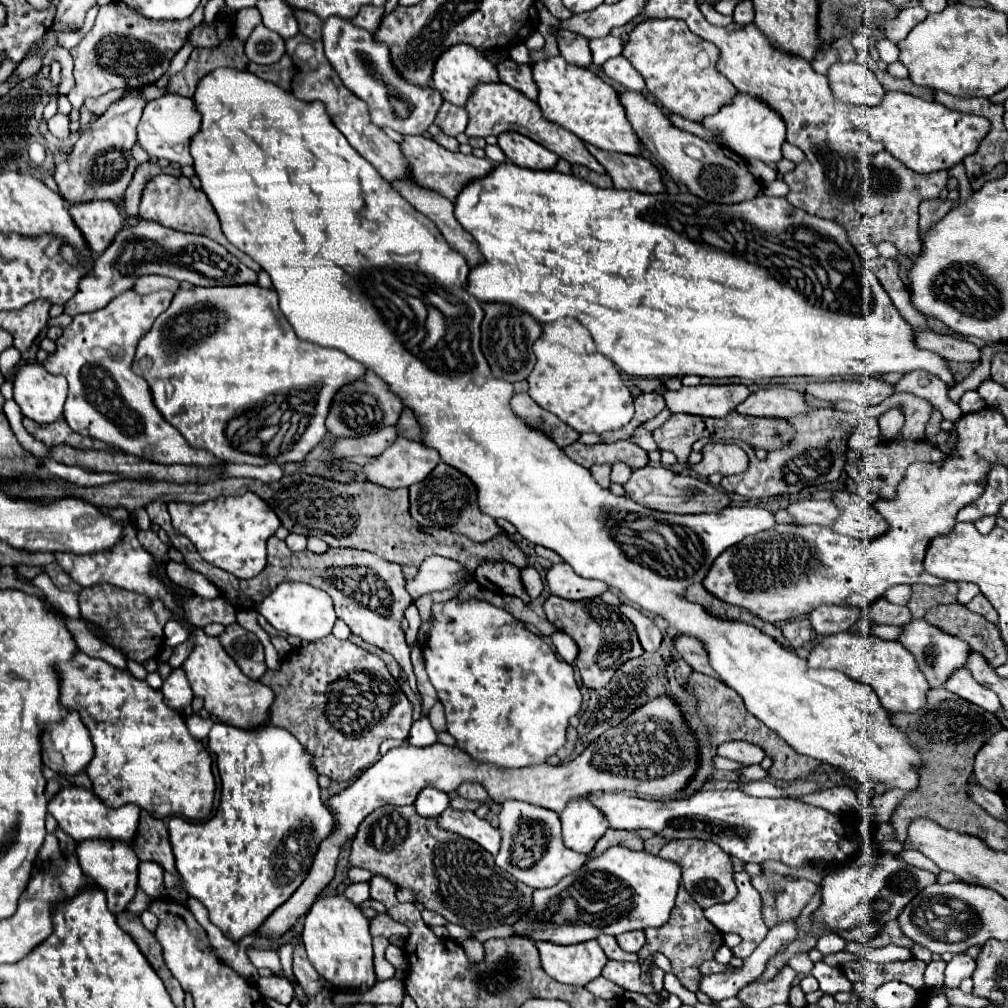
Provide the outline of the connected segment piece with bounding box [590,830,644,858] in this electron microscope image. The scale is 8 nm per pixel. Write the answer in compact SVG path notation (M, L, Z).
M606 830L606 834L598 840L598 844L596 844L594 852L590 854L590 858L602 854L606 848L610 848L610 846L614 846L614 844L618 844L618 846L626 846L626 848L630 848L630 850L644 850L644 840L642 840L636 832Z

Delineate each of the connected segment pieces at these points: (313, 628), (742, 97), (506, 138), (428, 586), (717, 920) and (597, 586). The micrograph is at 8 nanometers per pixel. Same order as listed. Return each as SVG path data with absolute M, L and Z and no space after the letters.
M282 582L280 586L276 586L276 590L272 590L272 594L268 594L268 598L264 598L264 602L258 606L258 612L276 630L292 634L292 636L300 636L302 640L308 640L308 642L328 636L336 622L330 596L320 588L312 588L300 582Z
M738 94L732 104L720 108L718 114L708 116L702 122L706 128L712 130L720 130L722 132L722 144L730 150L734 150L736 154L744 156L744 158L758 158L766 164L776 164L782 160L782 150L780 146L786 140L786 126L782 122L782 118L768 108L764 102L756 100L754 96L748 94Z
M504 132L498 136L498 146L504 150L506 158L522 168L530 170L554 170L556 162L560 160L556 154L546 150L534 140L528 140L516 132Z
M428 556L418 566L418 574L406 580L406 590L416 600L428 592L444 590L446 586L456 584L458 578L464 578L464 570L458 562L442 556Z
M734 872L734 882L738 886L738 894L734 900L726 902L726 904L716 904L704 910L704 916L720 930L720 932L734 932L742 938L740 946L732 948L732 954L736 958L748 958L748 954L752 954L752 950L764 940L764 934L768 934L768 928L762 922L762 904L760 904L760 894L754 890L754 886L750 884L750 876L746 872Z
M566 562L552 566L550 572L546 574L546 582L554 596L560 596L566 600L592 600L602 596L608 590L608 584L604 582L580 578Z

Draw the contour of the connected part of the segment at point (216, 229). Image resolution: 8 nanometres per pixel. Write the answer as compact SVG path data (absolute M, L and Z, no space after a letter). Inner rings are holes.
M158 174L154 176L142 194L142 202L140 202L140 216L144 220L150 222L162 222L162 226L168 226L172 230L180 230L180 232L190 232L190 234L202 234L212 238L214 242L222 244L230 254L234 254L236 258L240 258L240 262L244 262L248 268L252 268L254 272L260 272L262 268L244 252L240 252L236 246L232 246L226 236L220 230L220 222L218 222L218 214L214 210L214 206L208 202L206 194L202 190L196 190L190 180L186 176L172 176L172 174Z

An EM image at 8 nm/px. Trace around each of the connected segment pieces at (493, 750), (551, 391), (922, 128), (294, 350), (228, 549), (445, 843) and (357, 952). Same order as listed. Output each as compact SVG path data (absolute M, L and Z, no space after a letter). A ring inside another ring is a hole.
M452 598L448 602L440 602L440 604L434 604L432 606L432 616L430 616L430 630L428 630L428 640L424 644L424 664L426 664L426 672L428 672L428 678L432 682L432 686L436 688L438 692L438 700L444 704L444 710L446 710L446 722L448 722L448 732L456 738L456 746L462 748L464 752L468 752L474 760L478 762L490 762L490 764L496 764L500 768L522 768L522 766L534 766L534 764L542 764L546 762L548 756L556 754L558 748L564 746L566 742L566 728L568 728L568 722L570 718L580 710L580 704L582 704L582 694L578 690L578 684L576 684L576 678L574 678L574 670L568 662L564 662L562 658L556 656L554 648L538 638L536 634L532 634L528 628L522 626L520 620L516 620L512 614L508 614L506 610L502 608L496 608L492 606L490 602L484 602L484 600L460 600L460 598Z
M560 318L542 326L542 336L534 342L536 366L528 376L530 390L538 406L556 414L576 432L596 432L624 428L634 416L632 394L620 378L614 362L604 358L594 346L592 336L574 318Z
M886 92L884 100L872 108L850 106L848 120L872 140L884 142L886 150L894 158L922 174L950 170L960 164L966 156L978 150L978 144L990 130L990 122L984 116L956 112L938 102L926 102L904 92Z
M216 286L216 288L178 290L174 294L170 308L164 314L160 314L154 326L140 338L134 358L136 368L142 358L152 360L152 368L144 376L152 386L156 408L174 428L180 430L180 434L192 448L204 448L214 456L222 458L224 462L256 464L256 466L264 466L270 462L280 466L286 462L302 462L304 456L316 444L320 444L326 434L324 420L334 394L344 384L364 376L364 366L348 358L344 352L300 340L278 308L276 290L266 290L262 286ZM194 310L212 310L218 314L214 332L200 338L198 328L194 328L190 322L184 324L186 320L182 316L192 316ZM156 380L170 380L174 386L174 394L166 398L164 392L156 390L154 386ZM262 404L288 404L288 408L292 410L292 414L284 414L278 434L268 444L264 444L258 438L260 426L256 422L260 422L262 418L256 420L248 418L248 426L242 426L236 434L228 436L226 430L230 420L246 414L250 416L262 414Z
M246 492L244 496L218 498L202 506L172 502L167 508L172 516L172 526L192 540L206 562L234 574L236 578L254 578L264 570L266 542L280 528L280 520L256 494Z
M384 806L368 814L358 828L358 834L352 842L350 854L352 866L366 868L374 874L390 878L400 888L410 888L418 894L418 900L432 912L440 914L452 924L464 926L466 930L484 930L490 926L514 924L530 906L532 906L532 888L512 878L506 870L500 870L494 864L494 856L476 842L438 828L436 818L420 818L414 806Z
M342 894L322 896L314 902L304 922L304 947L312 966L332 984L354 984L350 990L368 990L376 984L372 964L370 920L362 910L342 898Z

